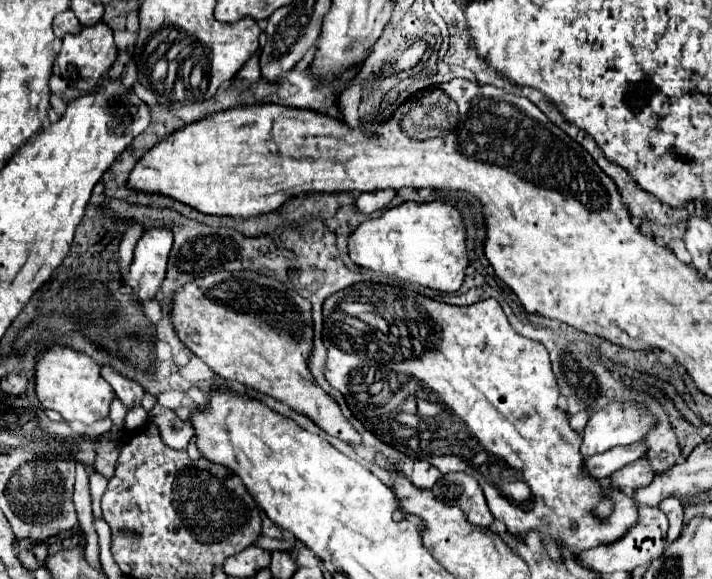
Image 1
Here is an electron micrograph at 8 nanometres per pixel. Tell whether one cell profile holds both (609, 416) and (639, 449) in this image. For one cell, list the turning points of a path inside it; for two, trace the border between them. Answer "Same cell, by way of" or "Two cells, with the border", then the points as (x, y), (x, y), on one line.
Two cells, with the border (584, 458), (590, 458), (595, 454), (606, 452), (611, 448), (631, 445), (635, 442), (640, 441)

